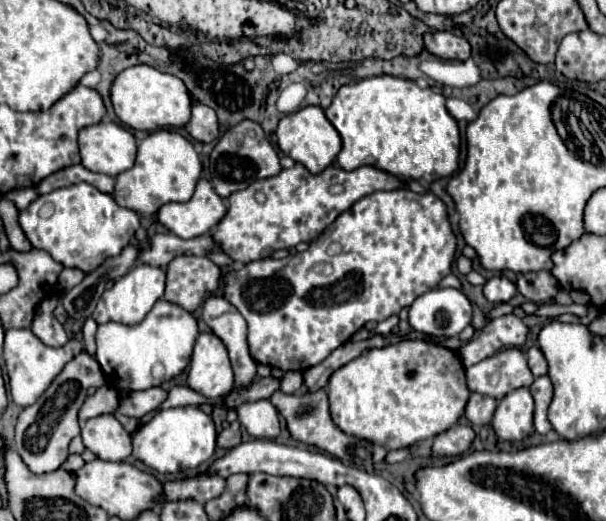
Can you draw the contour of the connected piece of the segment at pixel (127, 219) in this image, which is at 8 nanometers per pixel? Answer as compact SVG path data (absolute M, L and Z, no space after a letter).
M86 182L38 196L18 216L18 222L34 248L42 248L62 266L80 268L82 272L90 272L106 258L120 254L140 226L140 218L134 210L118 206L110 194L104 194Z

